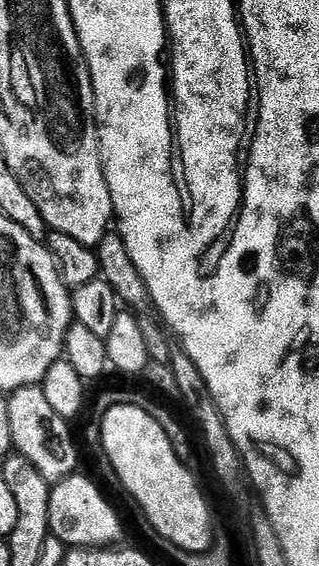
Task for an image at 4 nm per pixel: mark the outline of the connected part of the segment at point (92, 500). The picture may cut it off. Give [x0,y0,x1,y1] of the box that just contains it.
[50,476,122,548]

